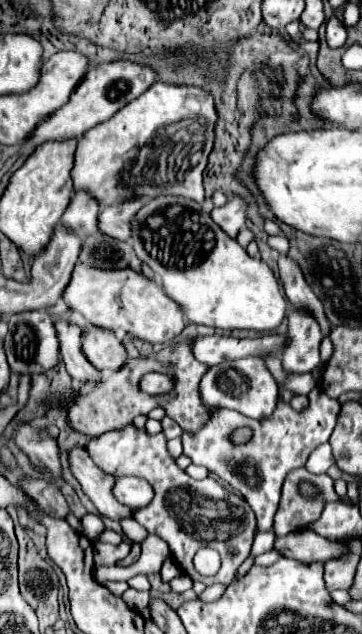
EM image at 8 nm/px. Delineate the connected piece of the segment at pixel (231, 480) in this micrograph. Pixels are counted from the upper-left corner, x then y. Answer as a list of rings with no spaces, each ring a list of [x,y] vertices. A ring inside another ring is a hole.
[[[320,387],[313,389],[308,399],[309,405],[301,412],[295,412],[287,404],[279,404],[275,414],[261,422],[233,410],[219,410],[197,434],[189,436],[183,432],[183,454],[187,454],[193,464],[209,468],[209,472],[217,474],[221,480],[241,492],[257,516],[259,530],[269,530],[273,526],[281,484],[287,472],[305,466],[309,454],[325,444],[331,436],[331,430],[335,428],[335,418],[339,414],[341,402],[329,398]],[[237,426],[253,428],[253,438],[243,446],[235,446],[227,440],[227,434]]]

